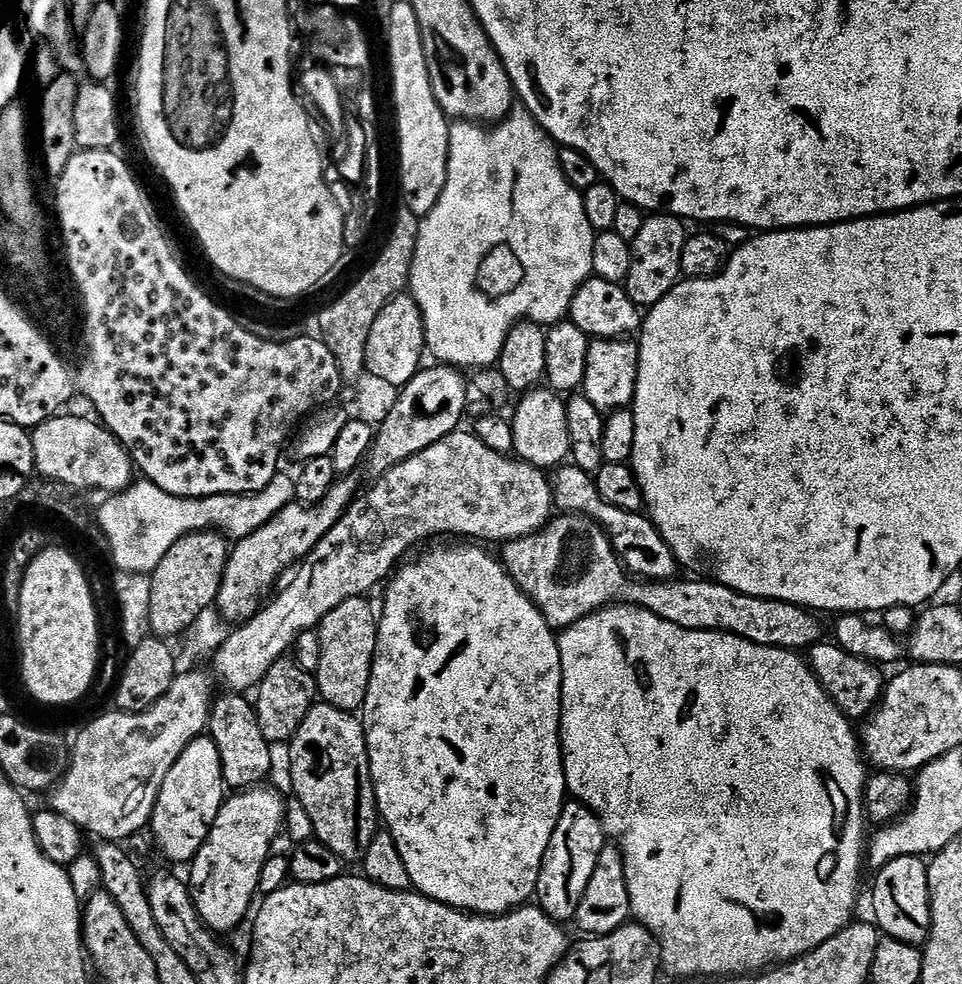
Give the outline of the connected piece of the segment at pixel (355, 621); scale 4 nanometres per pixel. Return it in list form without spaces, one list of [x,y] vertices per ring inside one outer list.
[[[359,596],[347,600],[326,614],[326,618],[320,624],[318,637],[322,649],[322,671],[318,676],[318,692],[327,703],[333,704],[343,712],[359,713],[363,704],[367,705],[372,690],[372,671],[376,665],[376,657],[380,647],[380,616],[378,608],[371,604],[368,596]]]

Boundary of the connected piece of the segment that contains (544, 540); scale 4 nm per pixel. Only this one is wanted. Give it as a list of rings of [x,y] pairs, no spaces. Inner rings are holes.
[[[557,515],[549,520],[548,525],[539,532],[507,541],[503,548],[502,560],[508,572],[515,577],[517,584],[523,587],[524,592],[532,597],[532,600],[540,607],[540,612],[556,630],[569,628],[582,618],[593,616],[602,608],[627,602],[637,604],[640,608],[650,608],[654,614],[658,614],[664,620],[674,622],[676,626],[682,626],[686,630],[733,632],[736,636],[746,638],[750,642],[758,642],[775,648],[808,650],[812,645],[819,644],[825,639],[824,628],[820,625],[821,617],[802,604],[791,604],[781,600],[742,594],[730,586],[718,584],[715,580],[707,578],[692,578],[696,580],[673,578],[663,582],[645,582],[643,579],[633,578],[621,563],[620,557],[617,556],[615,548],[612,547],[612,540],[604,531],[604,527],[588,516]]]

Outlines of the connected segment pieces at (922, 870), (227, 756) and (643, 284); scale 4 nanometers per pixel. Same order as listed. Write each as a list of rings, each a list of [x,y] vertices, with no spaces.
[[[918,856],[894,858],[875,876],[872,912],[881,933],[895,940],[927,941],[932,930],[932,886],[928,881],[928,864]]]
[[[244,694],[217,699],[210,721],[210,735],[220,746],[227,781],[241,780],[244,786],[260,786],[272,772],[272,748],[256,713],[253,701]]]
[[[652,214],[645,219],[638,234],[631,237],[632,266],[626,281],[630,298],[639,304],[641,309],[652,308],[682,279],[682,250],[686,250],[686,242],[690,235],[684,229],[685,221],[671,214]]]

